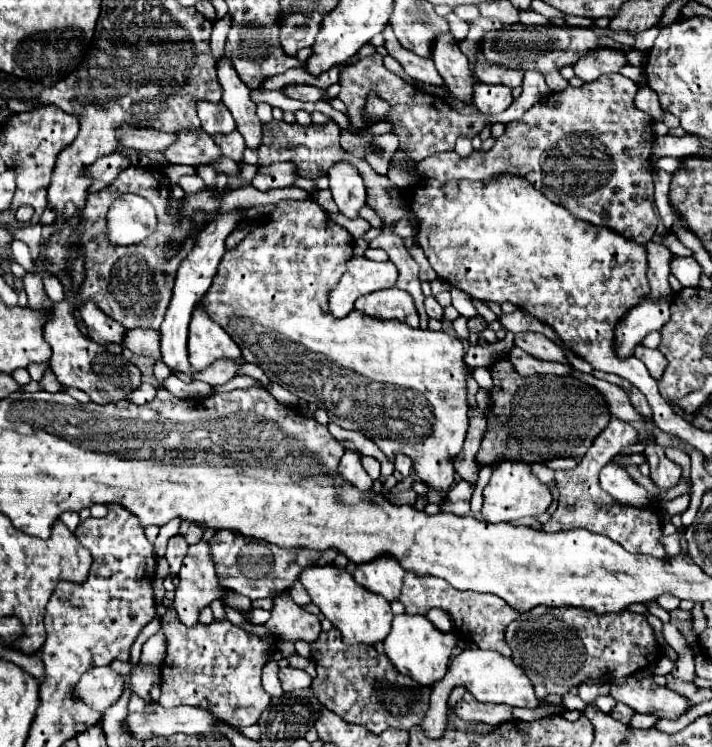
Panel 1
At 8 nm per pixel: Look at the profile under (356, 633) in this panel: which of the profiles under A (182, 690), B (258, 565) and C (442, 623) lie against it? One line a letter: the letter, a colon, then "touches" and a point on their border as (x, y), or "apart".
A: apart
B: touches (313, 566)
C: apart

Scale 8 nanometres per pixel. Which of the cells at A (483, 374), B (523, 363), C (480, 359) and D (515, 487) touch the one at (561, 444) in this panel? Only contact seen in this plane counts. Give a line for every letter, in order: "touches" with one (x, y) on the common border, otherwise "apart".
A: touches (491, 378)
B: touches (532, 375)
C: touches (497, 359)
D: touches (517, 460)

